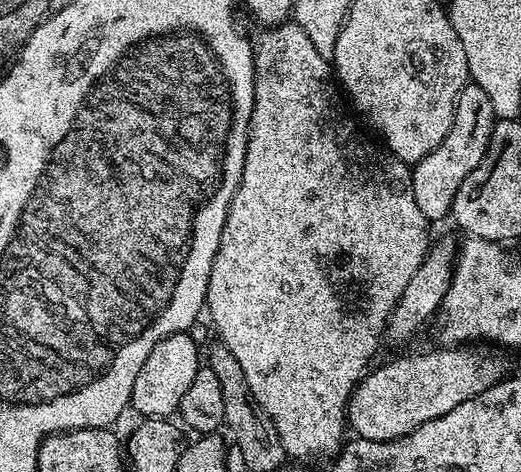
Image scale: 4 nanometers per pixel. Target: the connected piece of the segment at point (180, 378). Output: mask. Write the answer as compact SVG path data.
M167 333L150 348L140 365L140 373L134 378L132 393L128 397L131 408L135 407L142 417L170 417L175 414L184 401L184 393L196 378L200 366L198 347L194 344L193 334Z

